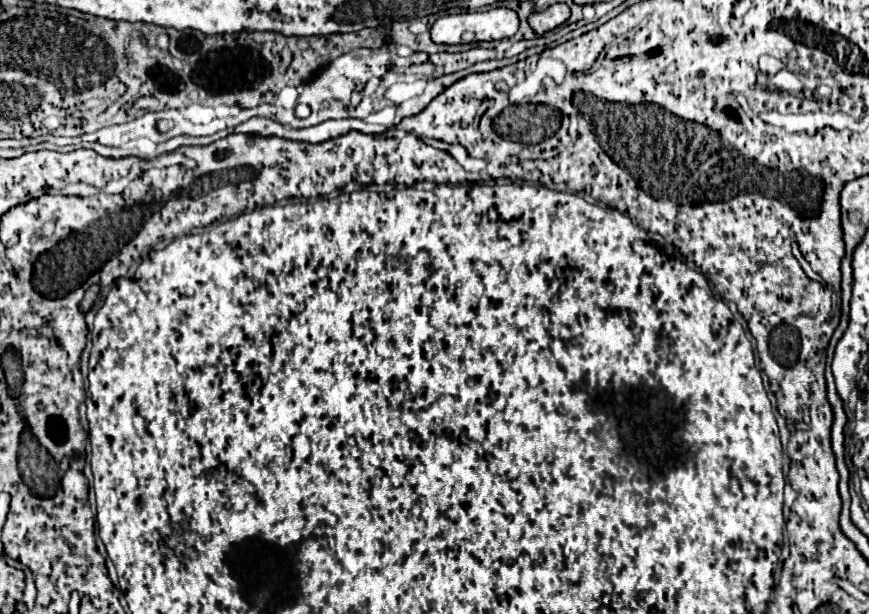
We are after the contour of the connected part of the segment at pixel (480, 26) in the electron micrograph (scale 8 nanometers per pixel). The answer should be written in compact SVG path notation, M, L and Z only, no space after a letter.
M494 7L488 11L456 13L438 17L432 25L434 43L472 43L472 41L496 41L512 37L518 29L518 15L506 7Z

